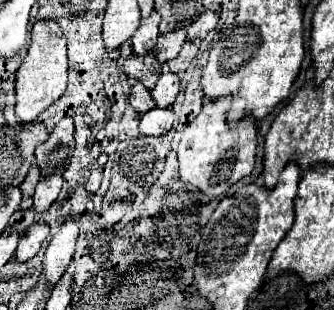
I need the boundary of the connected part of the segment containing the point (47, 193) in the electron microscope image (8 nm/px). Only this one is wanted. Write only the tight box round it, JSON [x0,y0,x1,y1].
[34,175,62,213]

